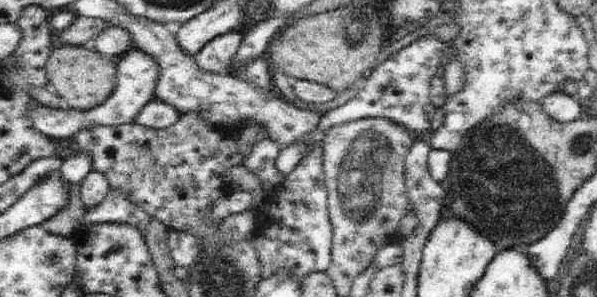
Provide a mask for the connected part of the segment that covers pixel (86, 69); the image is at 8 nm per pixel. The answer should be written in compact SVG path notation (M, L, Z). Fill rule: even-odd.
M64 44L55 48L45 65L50 88L63 100L63 105L79 111L91 111L110 97L117 83L117 61L107 60L96 49Z

